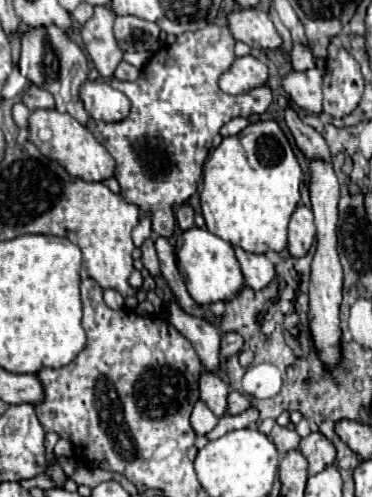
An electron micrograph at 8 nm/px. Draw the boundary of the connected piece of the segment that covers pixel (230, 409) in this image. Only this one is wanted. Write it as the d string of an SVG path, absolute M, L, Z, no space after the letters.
M231 390L231 392L229 392L229 398L227 398L227 414L231 414L231 416L241 414L241 412L245 412L249 406L251 406L251 402L249 402L249 398L247 398L245 394L241 394L241 392L237 392L237 390Z

